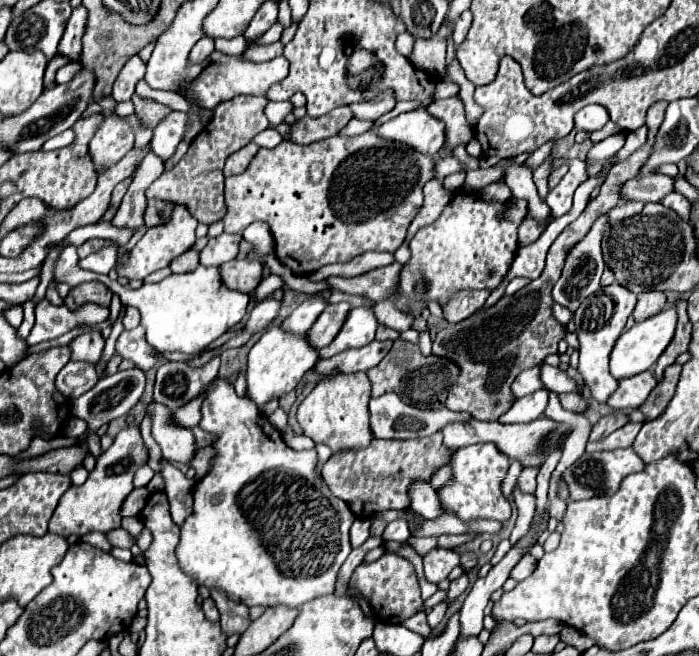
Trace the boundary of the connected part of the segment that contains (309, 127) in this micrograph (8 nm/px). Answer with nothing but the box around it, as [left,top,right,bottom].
[291,107,351,145]

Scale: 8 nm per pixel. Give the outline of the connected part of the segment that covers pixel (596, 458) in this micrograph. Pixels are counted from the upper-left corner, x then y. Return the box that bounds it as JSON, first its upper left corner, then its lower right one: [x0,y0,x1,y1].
[563,447,645,501]

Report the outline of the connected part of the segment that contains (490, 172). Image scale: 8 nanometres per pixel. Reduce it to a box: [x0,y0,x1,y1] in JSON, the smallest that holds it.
[465,166,504,190]

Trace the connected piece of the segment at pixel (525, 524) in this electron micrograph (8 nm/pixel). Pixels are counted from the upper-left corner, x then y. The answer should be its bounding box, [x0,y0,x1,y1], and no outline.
[511,485,535,545]

